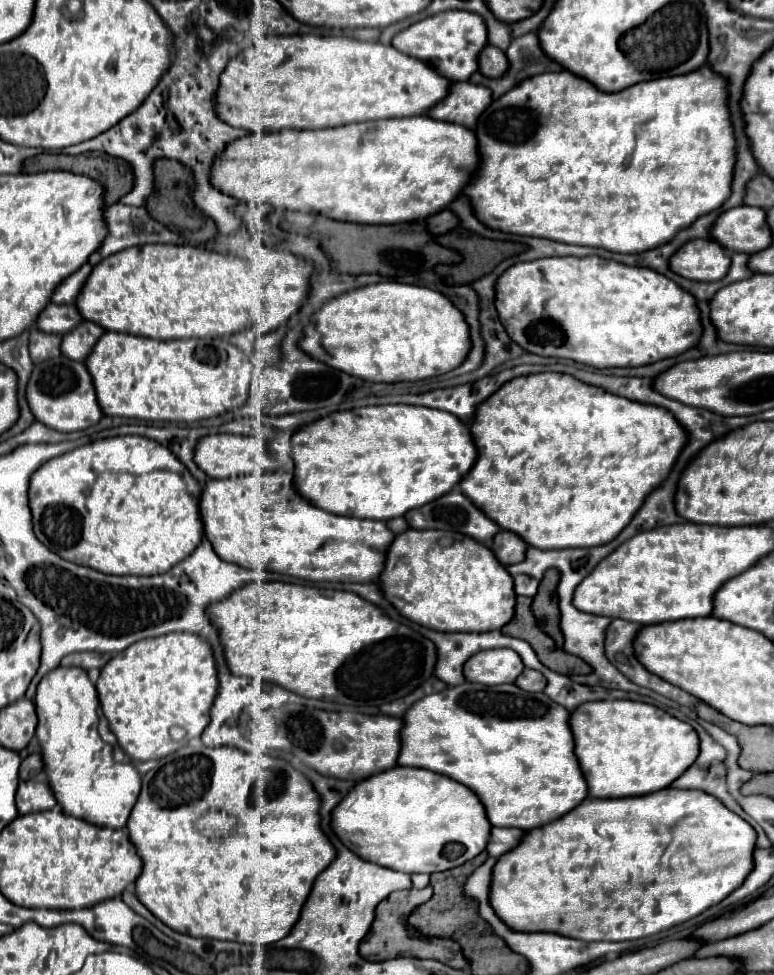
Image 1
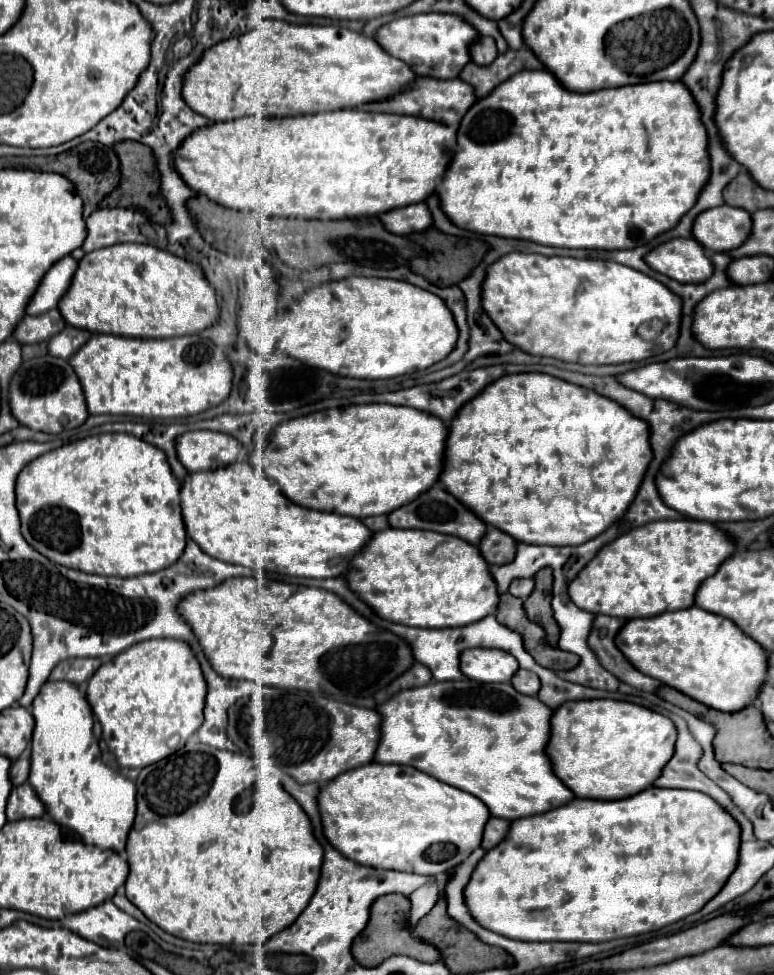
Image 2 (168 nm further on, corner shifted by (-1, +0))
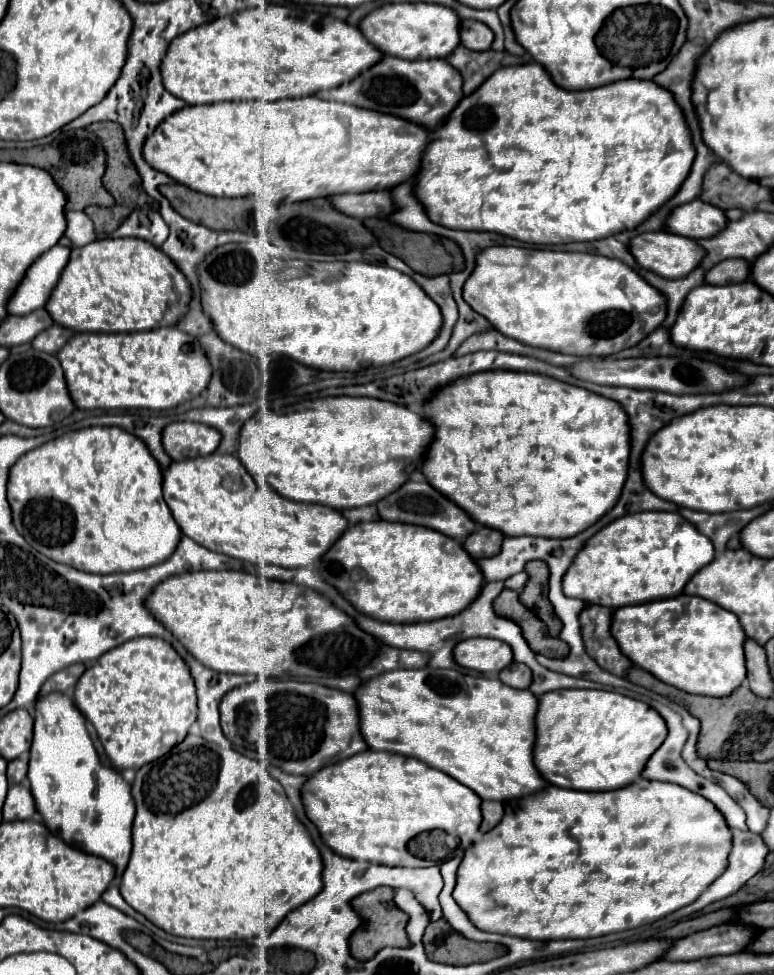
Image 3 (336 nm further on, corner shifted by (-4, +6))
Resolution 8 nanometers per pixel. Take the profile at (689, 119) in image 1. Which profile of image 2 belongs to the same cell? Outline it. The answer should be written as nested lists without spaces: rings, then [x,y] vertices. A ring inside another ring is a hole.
[[[547,69],[541,71],[519,71],[513,79],[495,87],[491,95],[477,99],[473,107],[465,113],[457,127],[457,149],[445,179],[437,183],[437,195],[441,199],[441,211],[449,215],[451,223],[473,233],[495,235],[505,239],[525,239],[549,247],[569,247],[569,249],[633,249],[645,245],[663,231],[673,229],[679,219],[695,205],[699,191],[709,179],[709,155],[707,155],[707,133],[699,119],[699,109],[693,97],[681,81],[657,81],[641,85],[625,85],[613,89],[601,89],[593,93],[573,93],[561,87],[555,75]]]

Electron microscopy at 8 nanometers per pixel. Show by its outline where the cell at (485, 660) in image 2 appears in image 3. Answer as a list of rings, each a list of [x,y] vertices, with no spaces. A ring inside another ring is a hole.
[[[466,639],[460,641],[454,649],[454,661],[466,669],[480,673],[500,673],[512,661],[512,649],[498,639]]]

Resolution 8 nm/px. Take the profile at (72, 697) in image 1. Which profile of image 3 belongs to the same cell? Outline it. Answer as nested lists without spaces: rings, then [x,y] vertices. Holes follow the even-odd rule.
[[[48,693],[36,701],[28,779],[44,825],[50,831],[60,831],[68,845],[90,855],[104,855],[116,865],[116,877],[120,877],[132,849],[130,831],[136,809],[130,783],[116,769],[100,763],[86,731],[84,715],[74,705],[74,699],[64,693]]]

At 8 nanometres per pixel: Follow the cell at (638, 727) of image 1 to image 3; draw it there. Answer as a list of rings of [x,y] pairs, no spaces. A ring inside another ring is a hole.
[[[590,689],[552,691],[540,697],[540,707],[536,715],[534,765],[540,775],[556,787],[578,791],[612,791],[630,785],[642,773],[646,761],[664,743],[666,735],[666,721],[656,709],[622,693]]]

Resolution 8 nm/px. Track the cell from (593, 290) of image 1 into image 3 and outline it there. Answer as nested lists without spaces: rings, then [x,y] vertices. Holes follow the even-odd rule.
[[[488,247],[476,255],[476,269],[464,283],[466,303],[484,315],[494,329],[530,347],[542,347],[568,355],[614,355],[638,345],[666,319],[666,297],[632,267],[618,259],[592,253],[564,253],[550,249]]]

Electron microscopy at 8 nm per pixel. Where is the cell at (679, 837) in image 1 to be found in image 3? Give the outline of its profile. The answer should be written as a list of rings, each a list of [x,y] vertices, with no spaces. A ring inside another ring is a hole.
[[[638,777],[632,785],[628,785],[624,789],[604,791],[604,793],[572,791],[572,789],[560,789],[560,787],[550,785],[544,791],[534,793],[530,797],[508,801],[504,807],[498,801],[484,801],[482,817],[484,819],[480,825],[480,831],[484,835],[472,847],[468,847],[468,851],[464,855],[464,861],[458,869],[458,883],[454,889],[454,899],[464,909],[464,913],[468,913],[470,921],[478,929],[484,929],[490,933],[502,933],[502,935],[516,935],[522,939],[536,939],[536,941],[600,937],[600,935],[608,935],[608,933],[636,929],[640,925],[648,925],[658,919],[664,919],[666,915],[686,907],[688,903],[694,903],[724,873],[724,869],[728,865],[728,853],[732,849],[732,831],[730,831],[724,815],[716,809],[714,803],[710,803],[702,795],[692,793],[676,783],[650,781],[644,777]]]

